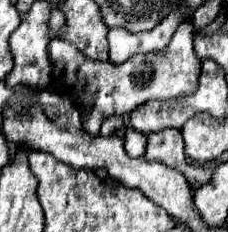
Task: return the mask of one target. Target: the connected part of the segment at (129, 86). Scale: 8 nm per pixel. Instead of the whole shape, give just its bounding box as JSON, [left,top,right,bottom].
[49,21,201,137]

